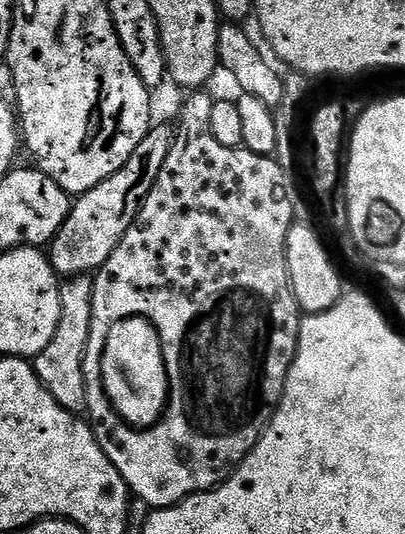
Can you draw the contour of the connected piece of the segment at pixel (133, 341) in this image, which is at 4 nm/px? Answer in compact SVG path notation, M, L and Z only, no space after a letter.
M129 321L115 331L111 337L103 341L103 349L99 355L99 385L109 385L109 391L123 411L125 417L115 417L121 425L135 423L149 423L155 419L165 393L165 379L163 379L163 365L157 347L156 333L143 321Z

